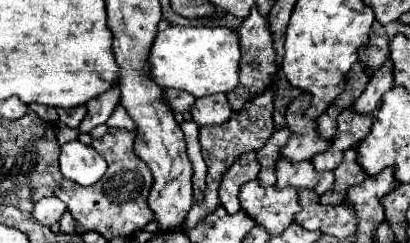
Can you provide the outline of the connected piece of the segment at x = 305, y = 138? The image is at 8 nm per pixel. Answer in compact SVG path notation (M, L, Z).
M300 93L286 109L286 127L290 129L290 141L280 149L280 157L286 157L290 163L310 161L314 155L324 153L330 141L324 141L316 135L314 119L304 115L304 109L310 105L310 95Z

